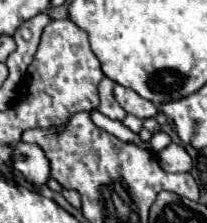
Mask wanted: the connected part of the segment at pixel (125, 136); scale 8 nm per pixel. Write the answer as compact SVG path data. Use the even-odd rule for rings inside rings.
M91 112L91 118L93 118L93 122L95 122L99 128L107 130L109 134L117 136L119 140L129 142L129 144L135 144L135 146L145 148L145 150L151 150L151 144L149 144L149 142L145 142L145 140L141 140L141 138L139 138L139 134L135 134L133 130L129 130L123 122L119 122L119 120L111 120L111 118L103 116L101 112Z

